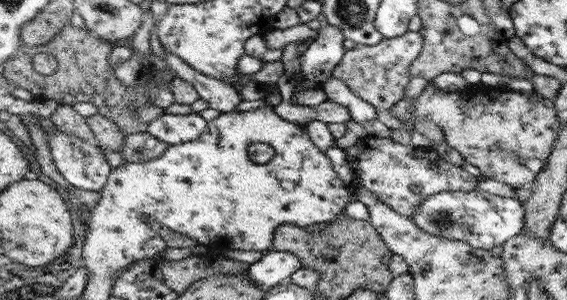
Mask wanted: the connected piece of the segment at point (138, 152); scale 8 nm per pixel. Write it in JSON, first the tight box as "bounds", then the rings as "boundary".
{"bounds":[121,131,170,163],"boundary":[[[148,131],[126,134],[121,153],[124,160],[131,163],[146,162],[159,157],[170,144],[153,137]]]}

